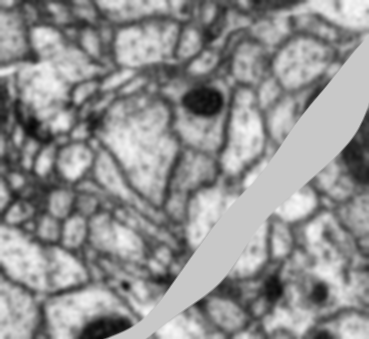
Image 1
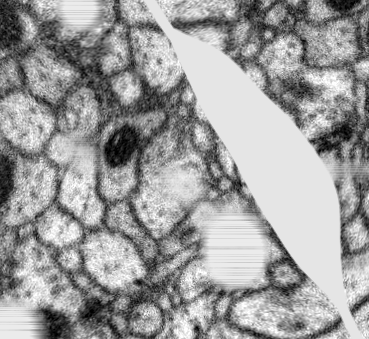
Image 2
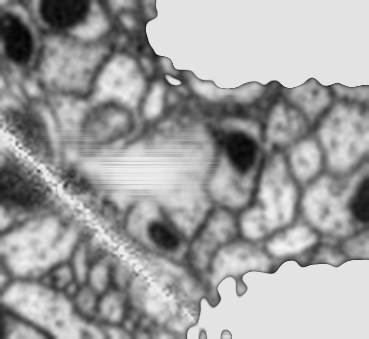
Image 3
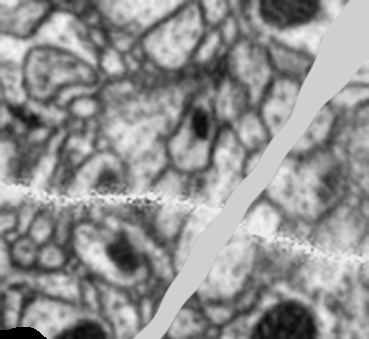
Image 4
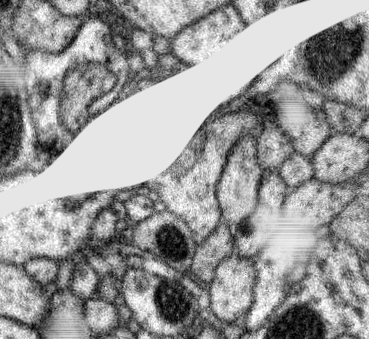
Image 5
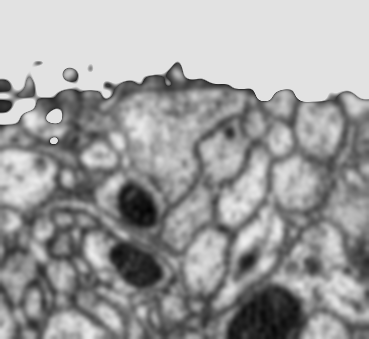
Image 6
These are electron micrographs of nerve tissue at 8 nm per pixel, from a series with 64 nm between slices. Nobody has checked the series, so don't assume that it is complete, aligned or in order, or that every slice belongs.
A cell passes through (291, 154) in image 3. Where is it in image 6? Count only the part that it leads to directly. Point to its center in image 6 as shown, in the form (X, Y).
(280, 141)

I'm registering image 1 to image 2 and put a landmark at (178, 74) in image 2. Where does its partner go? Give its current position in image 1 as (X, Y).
(129, 60)

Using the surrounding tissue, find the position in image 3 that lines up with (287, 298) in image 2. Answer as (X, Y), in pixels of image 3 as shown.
(89, 322)

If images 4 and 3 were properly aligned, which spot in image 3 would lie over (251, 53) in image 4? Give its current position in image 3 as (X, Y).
(307, 93)

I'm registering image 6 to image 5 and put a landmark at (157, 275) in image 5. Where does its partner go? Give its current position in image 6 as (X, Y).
(120, 239)

